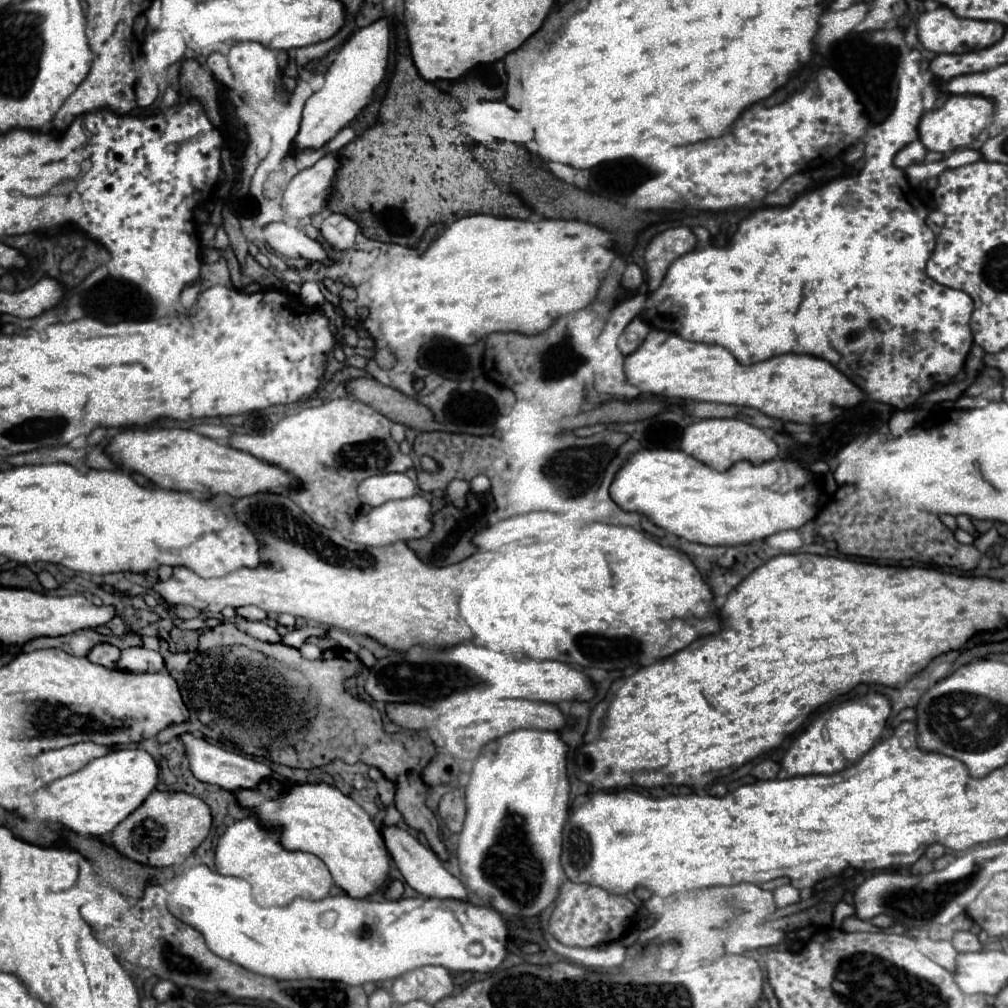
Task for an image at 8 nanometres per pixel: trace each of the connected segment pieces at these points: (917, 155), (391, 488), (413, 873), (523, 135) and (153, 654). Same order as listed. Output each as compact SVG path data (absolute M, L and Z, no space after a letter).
M913 141L913 143L909 143L907 147L903 147L903 149L897 153L897 157L895 157L893 163L895 163L899 169L907 169L907 167L913 165L913 163L925 161L925 155L927 155L925 145L921 145L921 141Z
M387 473L365 479L359 485L359 501L371 507L383 505L391 499L407 499L417 493L415 483L405 473Z
M385 825L381 827L381 833L383 833L383 839L385 839L385 847L387 851L391 853L395 865L399 867L405 883L409 887L413 887L417 893L425 895L425 897L453 897L453 899L467 899L467 891L465 887L461 885L461 881L457 877L453 877L445 865L437 859L437 855L421 845L407 829L401 829L401 827L395 827L395 825Z
M505 101L473 103L457 113L457 121L469 133L485 133L499 141L513 141L519 145L533 141L533 129L523 125L523 121L517 117L517 111Z
M129 647L123 649L119 667L131 673L147 673L147 671L153 673L165 669L165 659L161 657L159 651L151 651L145 647Z

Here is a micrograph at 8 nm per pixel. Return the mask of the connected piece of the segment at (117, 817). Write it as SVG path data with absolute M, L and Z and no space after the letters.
M119 749L105 757L91 761L79 773L61 777L33 795L35 819L45 823L59 823L81 835L111 833L145 797L155 791L159 783L159 765L143 749Z

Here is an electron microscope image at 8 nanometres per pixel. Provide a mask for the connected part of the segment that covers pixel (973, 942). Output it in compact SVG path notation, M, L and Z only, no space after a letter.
M959 931L953 935L951 939L953 947L957 949L957 953L973 953L973 951L981 951L983 945L979 943L977 935L973 935L971 931Z

